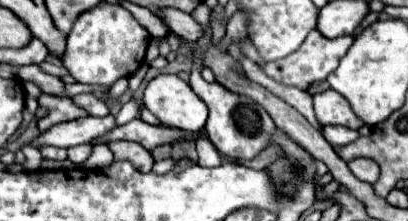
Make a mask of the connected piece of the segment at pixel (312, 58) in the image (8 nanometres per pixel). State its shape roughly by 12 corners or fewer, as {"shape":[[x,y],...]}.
{"shape":[[309,32],[297,52],[259,68],[273,80],[307,90],[325,80],[353,36]]}

